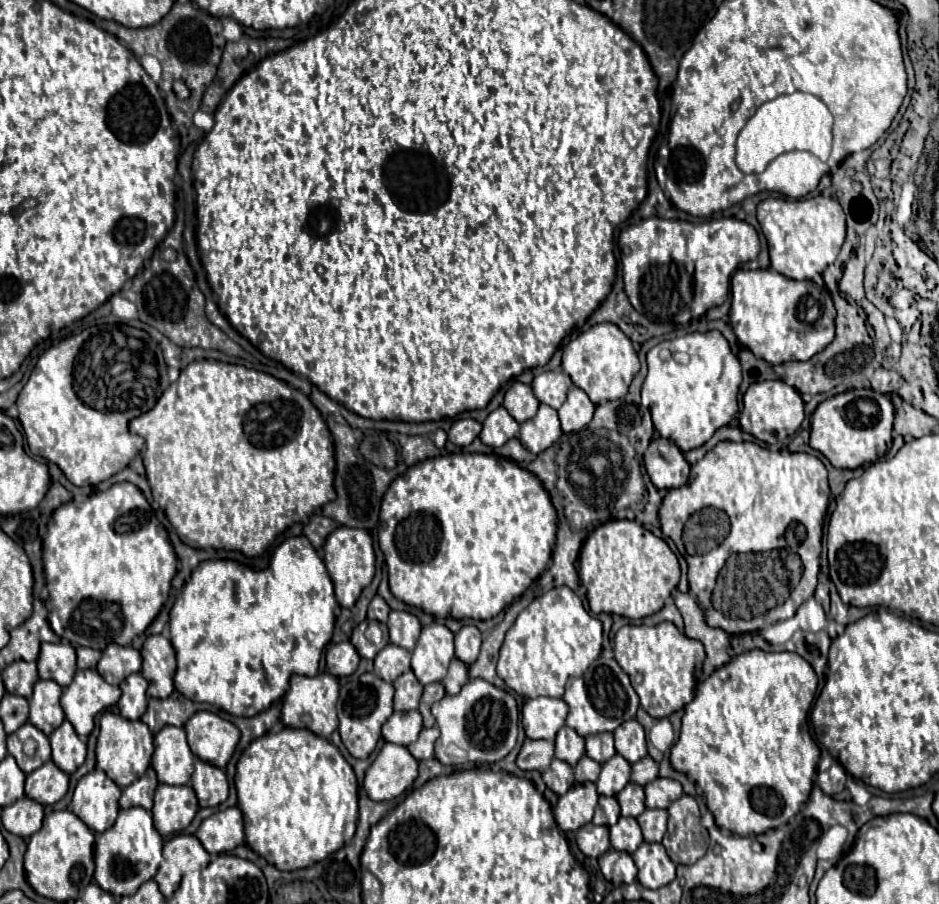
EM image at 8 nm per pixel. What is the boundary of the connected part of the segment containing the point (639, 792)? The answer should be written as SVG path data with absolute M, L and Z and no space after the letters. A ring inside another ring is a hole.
M629 782L619 794L617 802L621 806L621 816L633 816L637 818L645 810L645 794L639 784Z

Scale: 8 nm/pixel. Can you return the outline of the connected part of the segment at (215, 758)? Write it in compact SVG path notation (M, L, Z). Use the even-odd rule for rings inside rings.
M213 712L193 714L185 724L185 732L191 752L209 764L217 764L217 768L227 766L241 736L235 724Z

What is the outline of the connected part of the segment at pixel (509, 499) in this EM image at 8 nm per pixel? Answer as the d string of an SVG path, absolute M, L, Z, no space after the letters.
M459 452L459 454L447 454L447 456L437 456L429 458L423 462L417 462L407 468L403 476L393 480L393 484L387 488L383 502L381 502L381 514L379 514L379 548L385 554L385 564L389 572L389 588L393 596L407 606L419 608L425 614L433 614L439 618L473 618L473 620L489 620L503 612L515 598L519 598L531 582L547 568L555 544L555 534L557 534L557 512L549 500L547 490L543 488L541 480L531 474L529 470L521 468L519 464L513 464L513 460L505 460L501 456L493 454L469 454L469 452Z

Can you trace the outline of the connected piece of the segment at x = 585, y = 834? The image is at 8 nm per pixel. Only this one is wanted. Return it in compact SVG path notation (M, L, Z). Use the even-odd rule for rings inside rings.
M585 824L585 828L577 830L577 846L585 856L599 858L601 854L605 854L611 848L609 828L607 826Z

